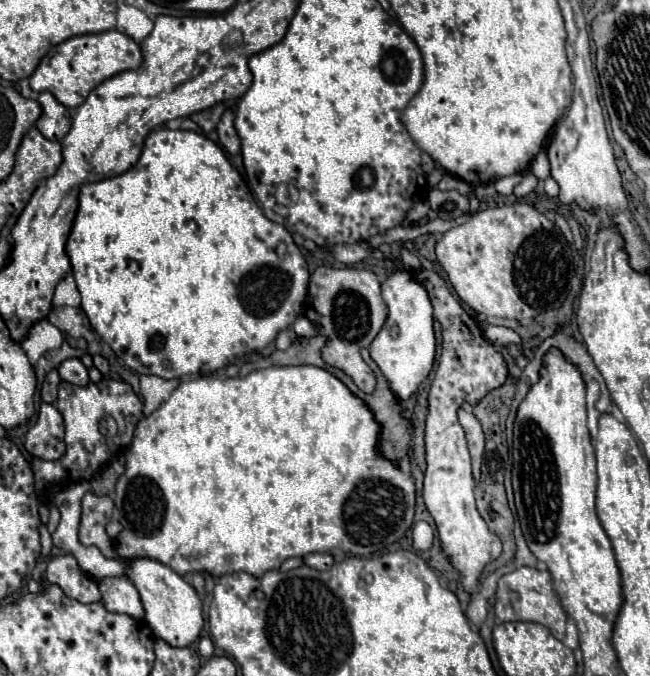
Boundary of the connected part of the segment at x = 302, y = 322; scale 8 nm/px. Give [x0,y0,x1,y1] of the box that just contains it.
[293,316,319,336]

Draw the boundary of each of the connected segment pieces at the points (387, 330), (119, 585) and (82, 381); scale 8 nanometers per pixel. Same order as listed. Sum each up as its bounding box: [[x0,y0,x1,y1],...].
[[369,272,435,400],[97,576,143,620],[59,358,89,386]]

